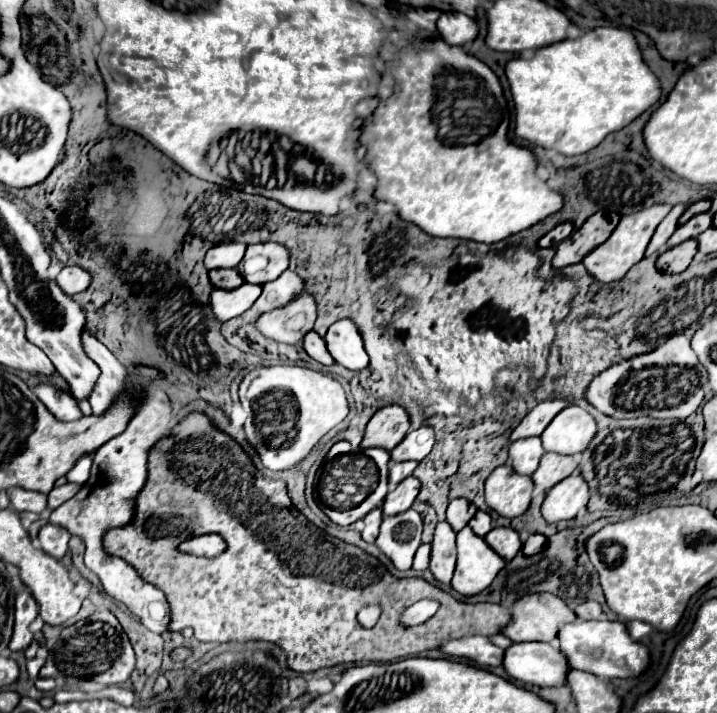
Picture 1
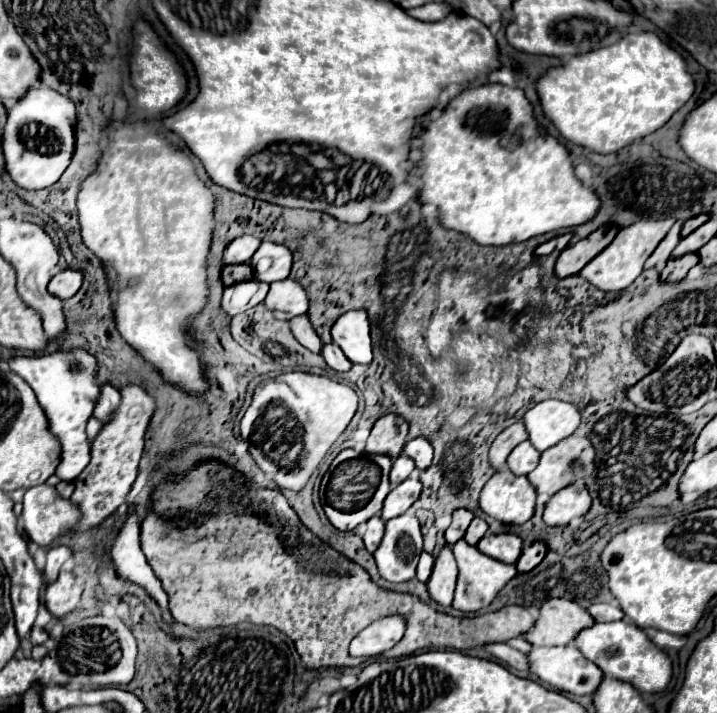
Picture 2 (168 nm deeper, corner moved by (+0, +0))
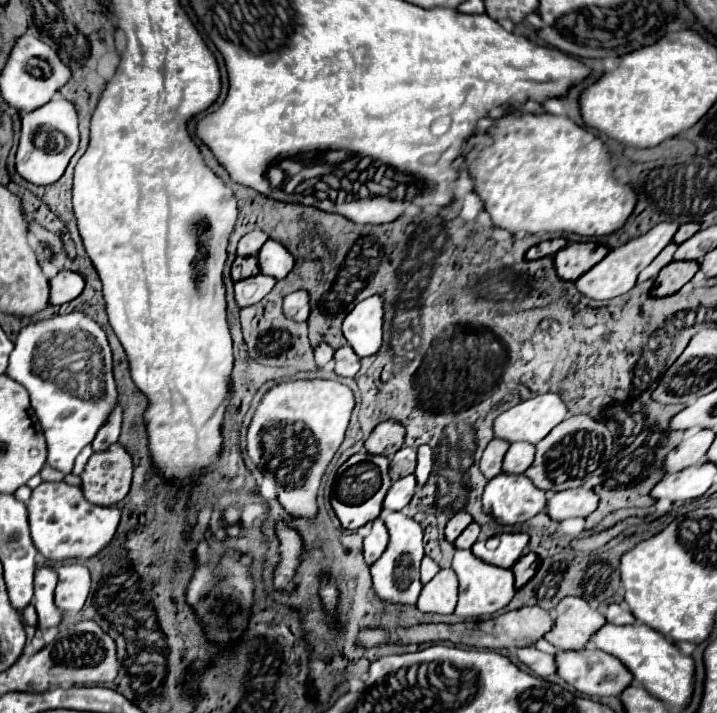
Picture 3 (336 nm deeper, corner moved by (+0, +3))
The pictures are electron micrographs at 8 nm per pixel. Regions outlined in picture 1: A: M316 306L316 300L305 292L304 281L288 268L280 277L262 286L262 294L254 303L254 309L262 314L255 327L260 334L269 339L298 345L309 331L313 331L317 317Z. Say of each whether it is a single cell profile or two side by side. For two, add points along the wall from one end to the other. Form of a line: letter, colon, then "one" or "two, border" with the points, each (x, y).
A: two, border (304, 292), (297, 295), (287, 304), (279, 308), (270, 309), (262, 314)

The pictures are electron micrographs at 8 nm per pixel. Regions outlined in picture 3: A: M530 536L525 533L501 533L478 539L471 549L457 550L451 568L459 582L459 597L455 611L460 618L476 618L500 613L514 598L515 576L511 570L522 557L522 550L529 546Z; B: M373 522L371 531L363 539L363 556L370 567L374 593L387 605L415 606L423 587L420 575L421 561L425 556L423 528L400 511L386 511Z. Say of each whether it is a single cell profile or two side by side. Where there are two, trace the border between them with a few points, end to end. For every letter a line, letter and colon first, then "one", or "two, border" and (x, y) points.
A: two, border (471, 549), (477, 557), (487, 563), (510, 569)
B: two, border (383, 516), (382, 521), (388, 533), (387, 545), (383, 553), (370, 567)

